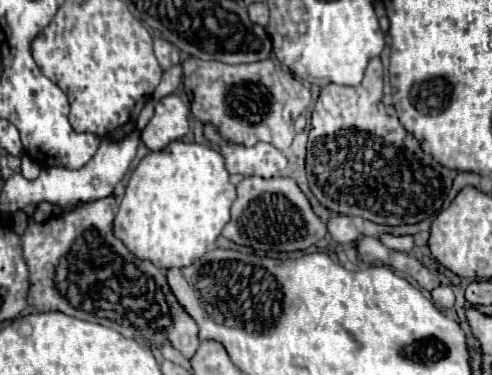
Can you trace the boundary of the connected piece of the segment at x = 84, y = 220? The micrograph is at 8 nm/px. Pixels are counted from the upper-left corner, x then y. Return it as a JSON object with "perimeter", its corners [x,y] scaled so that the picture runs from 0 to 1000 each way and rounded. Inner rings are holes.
{"perimeter":[[[234,520],[226,525],[209,525],[201,536],[185,536],[185,541],[161,541],[152,547],[144,563],[128,563],[124,552],[116,547],[104,547],[104,541],[79,541],[71,552],[71,563],[59,573],[55,584],[55,611],[51,621],[43,627],[43,648],[47,648],[47,696],[55,696],[55,712],[59,712],[59,781],[55,781],[55,808],[71,824],[71,829],[124,829],[124,835],[136,835],[144,845],[161,845],[169,856],[193,856],[201,867],[213,867],[222,877],[234,877],[238,888],[246,888],[250,899],[266,899],[274,909],[283,909],[283,920],[291,925],[327,925],[331,915],[348,915],[360,936],[368,936],[380,957],[388,957],[396,947],[396,936],[404,931],[409,909],[400,899],[400,861],[376,835],[376,824],[364,813],[364,803],[356,803],[356,787],[348,781],[343,760],[339,760],[339,739],[331,723],[323,723],[311,701],[303,696],[287,696],[278,691],[274,680],[266,680],[258,669],[258,659],[230,627],[230,557],[234,557]]]}

